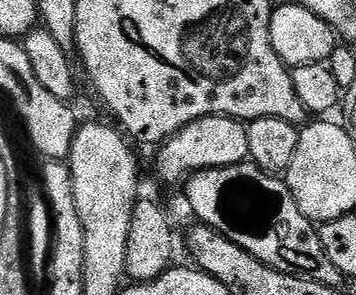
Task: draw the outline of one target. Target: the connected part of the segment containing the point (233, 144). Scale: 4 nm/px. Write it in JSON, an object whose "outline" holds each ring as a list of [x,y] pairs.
{"outline":[[[230,116],[200,118],[181,128],[157,149],[158,161],[154,168],[164,183],[181,185],[196,172],[247,163],[250,160],[250,151],[246,129],[247,125],[243,121],[233,120]]]}

